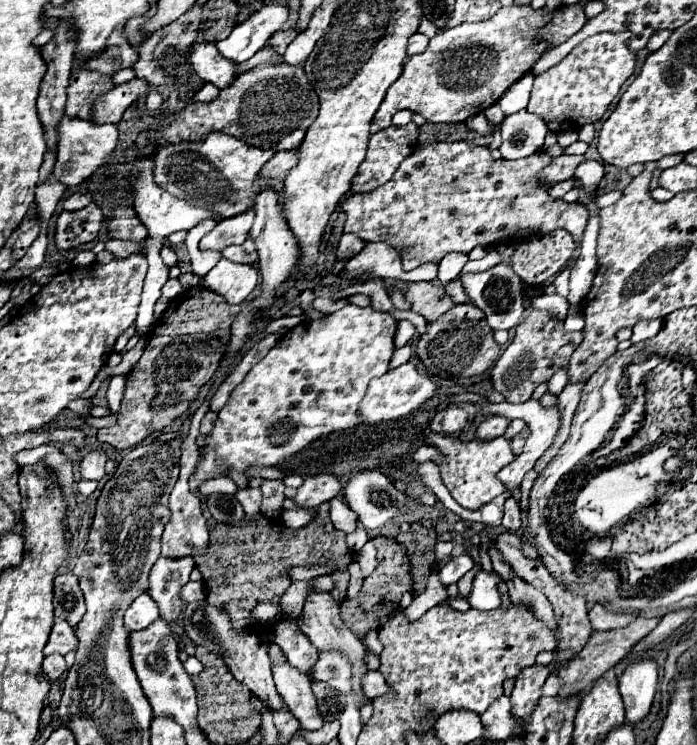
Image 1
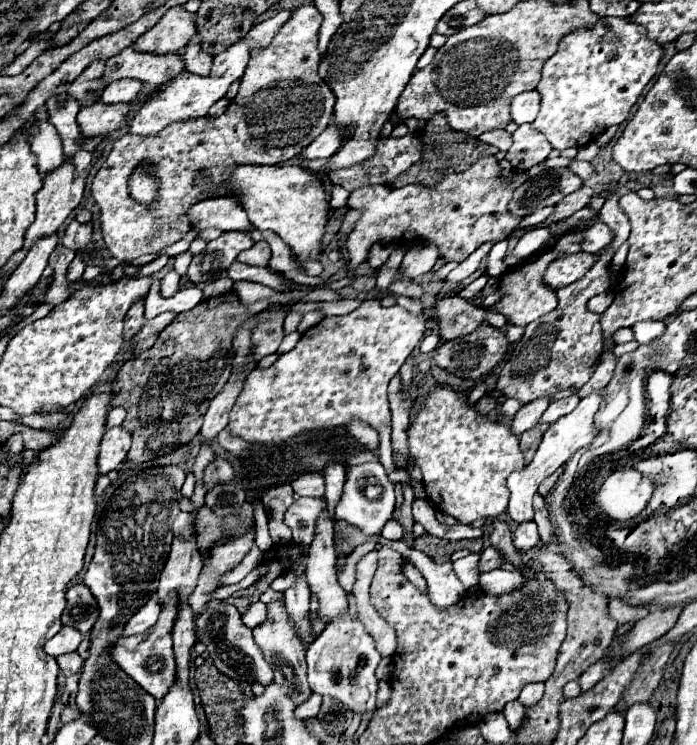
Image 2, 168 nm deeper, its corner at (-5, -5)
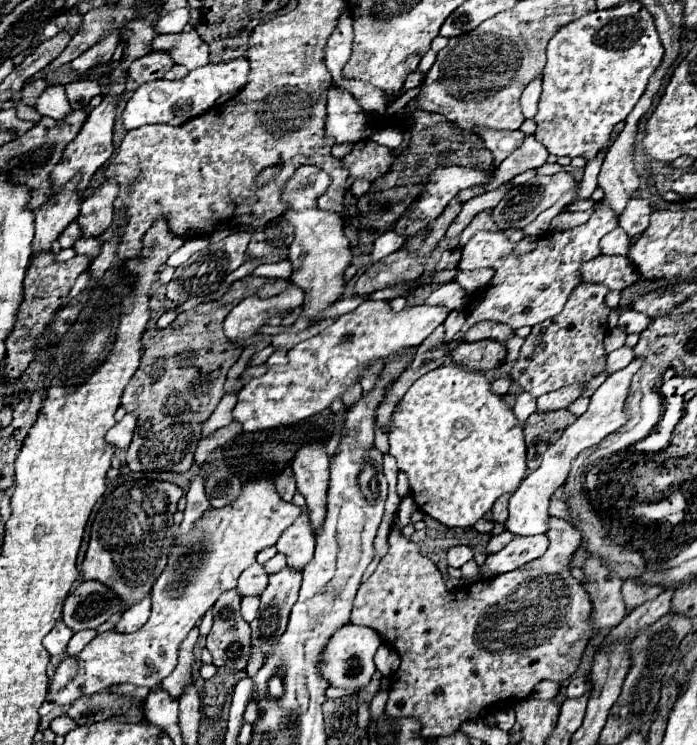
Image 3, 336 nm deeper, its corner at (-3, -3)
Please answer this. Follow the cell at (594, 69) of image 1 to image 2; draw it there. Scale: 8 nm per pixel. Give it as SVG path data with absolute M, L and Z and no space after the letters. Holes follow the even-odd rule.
M600 18L590 28L570 30L560 40L554 56L548 58L548 62L542 66L542 80L536 88L542 94L542 108L532 128L542 132L556 150L586 146L588 142L596 140L596 136L606 128L628 120L632 106L638 102L646 84L654 78L660 58L662 46L656 40L650 40L644 26L634 24L630 18Z

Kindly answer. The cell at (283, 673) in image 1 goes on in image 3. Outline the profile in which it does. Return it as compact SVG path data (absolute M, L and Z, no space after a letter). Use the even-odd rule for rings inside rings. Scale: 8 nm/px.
M286 566L284 570L270 574L270 582L260 594L260 610L258 616L250 622L250 628L252 648L260 650L264 658L268 656L268 638L278 642L282 638L282 632L286 632L286 620L290 616L290 608L298 598L300 582L302 574Z

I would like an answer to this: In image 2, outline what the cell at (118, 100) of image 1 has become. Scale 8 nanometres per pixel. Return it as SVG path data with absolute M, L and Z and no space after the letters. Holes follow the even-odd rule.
M94 102L92 106L84 106L78 114L78 126L82 136L110 134L128 122L130 104L102 104Z

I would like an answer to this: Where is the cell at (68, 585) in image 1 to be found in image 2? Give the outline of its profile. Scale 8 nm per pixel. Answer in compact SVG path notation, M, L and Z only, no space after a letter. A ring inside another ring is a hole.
M76 584L66 592L68 606L62 614L64 626L74 626L82 634L88 634L98 620L98 602L92 596L90 588L84 584Z

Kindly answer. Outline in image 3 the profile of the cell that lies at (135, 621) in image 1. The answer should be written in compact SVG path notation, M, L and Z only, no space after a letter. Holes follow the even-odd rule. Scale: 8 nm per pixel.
M146 596L142 602L138 602L122 612L122 616L116 624L116 630L118 632L136 632L146 624L148 618L150 618L150 598Z

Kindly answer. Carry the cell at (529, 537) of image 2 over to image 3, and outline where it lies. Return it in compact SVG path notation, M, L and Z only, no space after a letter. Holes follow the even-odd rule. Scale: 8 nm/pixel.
M544 534L536 536L514 536L506 548L488 554L486 566L480 570L482 576L496 576L502 572L516 570L536 558L540 558L548 548L548 538Z

